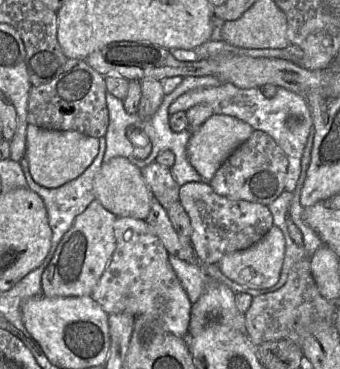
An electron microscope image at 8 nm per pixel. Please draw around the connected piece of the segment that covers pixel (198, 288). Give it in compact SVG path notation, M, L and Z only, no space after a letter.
M169 254L169 262L191 303L195 303L205 290L209 277L199 262L186 262Z

